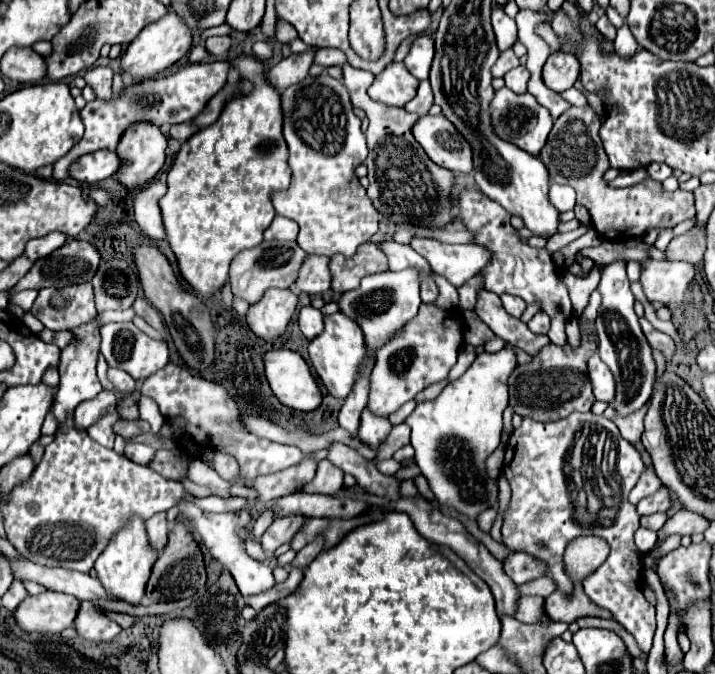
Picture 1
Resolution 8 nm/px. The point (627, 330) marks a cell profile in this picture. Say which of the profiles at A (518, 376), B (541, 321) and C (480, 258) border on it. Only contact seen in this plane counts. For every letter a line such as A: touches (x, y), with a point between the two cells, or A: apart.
A: touches (596, 342)
B: apart
C: apart

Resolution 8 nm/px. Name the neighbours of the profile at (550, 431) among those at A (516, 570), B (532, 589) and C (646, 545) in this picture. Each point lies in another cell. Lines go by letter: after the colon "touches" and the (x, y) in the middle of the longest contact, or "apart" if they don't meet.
A: touches (533, 557)
B: touches (552, 581)
C: touches (635, 542)

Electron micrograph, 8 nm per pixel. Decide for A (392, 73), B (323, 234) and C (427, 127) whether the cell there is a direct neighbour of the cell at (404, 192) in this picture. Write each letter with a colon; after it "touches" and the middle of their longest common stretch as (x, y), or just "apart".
A: touches (379, 101)
B: touches (373, 204)
C: touches (426, 153)

